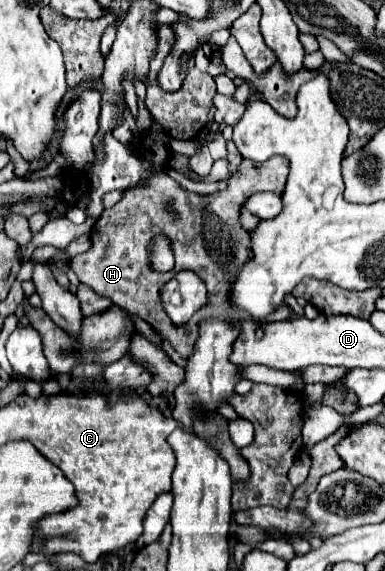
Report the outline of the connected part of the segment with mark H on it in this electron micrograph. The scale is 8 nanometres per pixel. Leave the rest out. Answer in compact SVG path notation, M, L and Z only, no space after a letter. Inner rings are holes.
M147 132L143 140L139 140L139 146L143 146L141 150L147 152L151 164L149 180L123 190L121 200L113 208L101 212L91 230L91 248L71 260L71 270L83 284L111 298L113 304L149 322L179 356L189 356L197 338L199 320L213 316L223 318L223 314L231 318L231 314L237 314L237 310L229 306L227 294L237 270L249 260L249 236L239 226L239 206L245 194L271 191L281 195L289 174L289 160L283 156L271 156L265 162L241 160L225 190L203 196L185 190L167 174L169 168L165 164L153 162L169 160L171 156L163 132ZM155 236L167 236L171 240L175 266L169 272L155 272L149 264L149 246ZM181 270L193 270L207 284L207 304L197 310L187 324L175 326L163 310L159 290Z

